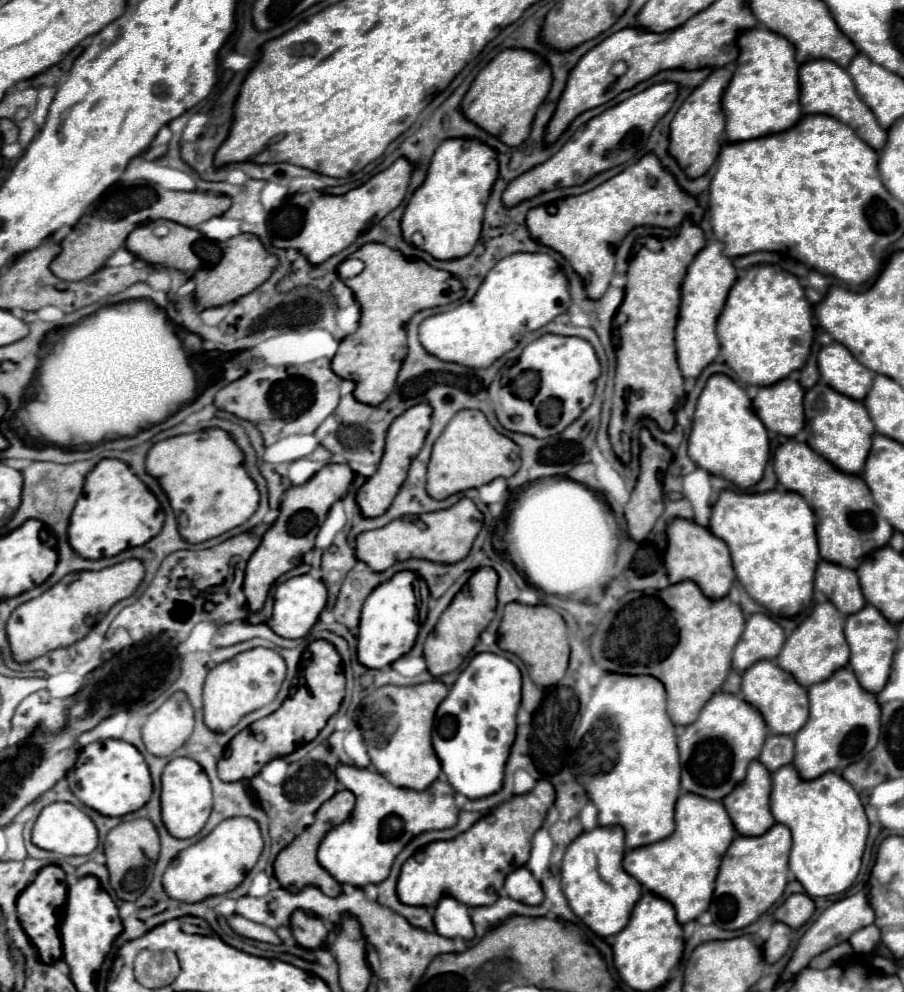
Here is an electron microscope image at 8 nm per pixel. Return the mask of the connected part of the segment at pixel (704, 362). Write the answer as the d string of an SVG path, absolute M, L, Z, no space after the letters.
M711 241L707 243L687 267L687 275L681 287L681 309L679 321L675 329L675 343L677 343L677 367L681 369L683 377L699 377L699 373L717 357L719 341L715 335L717 317L723 309L725 297L731 285L737 279L737 271L729 257L723 255L723 243Z

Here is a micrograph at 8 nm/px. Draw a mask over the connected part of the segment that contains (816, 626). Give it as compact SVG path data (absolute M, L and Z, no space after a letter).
M825 601L815 605L811 615L787 637L781 653L777 655L777 665L789 671L803 687L825 681L833 671L849 663L849 645L843 635L843 623L845 619L837 607L833 607L833 603Z

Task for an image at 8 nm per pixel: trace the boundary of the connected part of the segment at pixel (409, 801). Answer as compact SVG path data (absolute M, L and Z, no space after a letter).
M349 765L337 767L337 779L345 789L357 797L351 819L333 827L319 845L317 861L329 871L339 883L353 887L377 885L387 879L391 865L399 851L419 833L451 829L457 823L459 809L455 807L449 783L435 781L431 787L417 793L411 789L393 787L381 773L371 769L357 769Z

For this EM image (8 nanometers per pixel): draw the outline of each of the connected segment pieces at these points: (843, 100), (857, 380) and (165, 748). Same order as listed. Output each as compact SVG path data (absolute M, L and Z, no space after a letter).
M813 59L809 63L803 63L799 67L799 85L801 85L801 109L805 115L829 115L835 117L839 121L843 121L845 125L853 127L853 131L859 133L861 139L865 139L865 143L869 143L875 151L881 151L885 141L887 141L887 131L883 127L879 127L875 115L869 111L869 107L859 99L853 79L849 77L849 73L843 67L837 67L837 63L829 63L829 59Z
M831 343L821 347L817 357L821 381L831 385L835 391L849 395L851 399L865 399L871 387L871 371L857 363L849 349L841 343Z
M173 693L143 725L143 743L151 755L173 755L193 731L193 707L185 693Z

